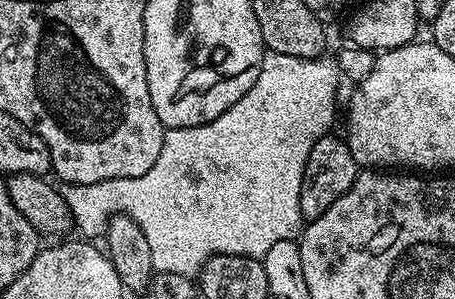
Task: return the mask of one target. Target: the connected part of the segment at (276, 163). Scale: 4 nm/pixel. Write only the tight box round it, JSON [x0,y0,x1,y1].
[63,50,339,277]

